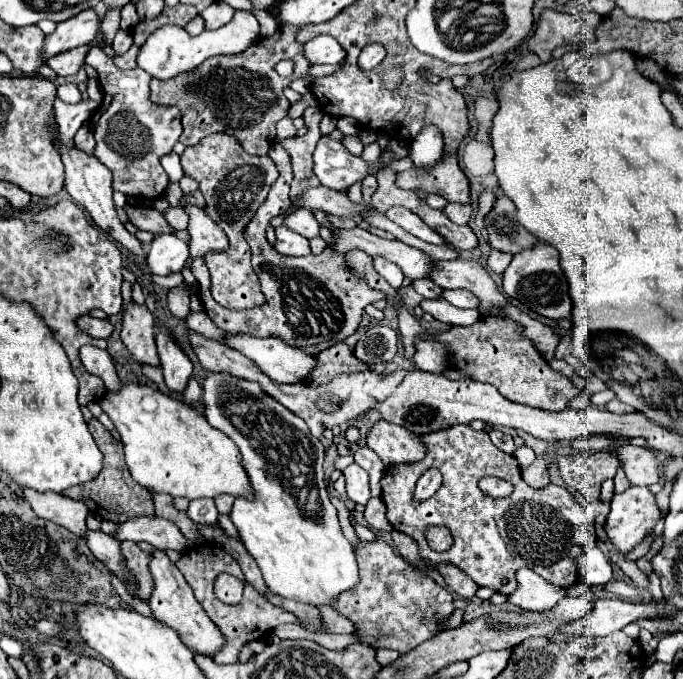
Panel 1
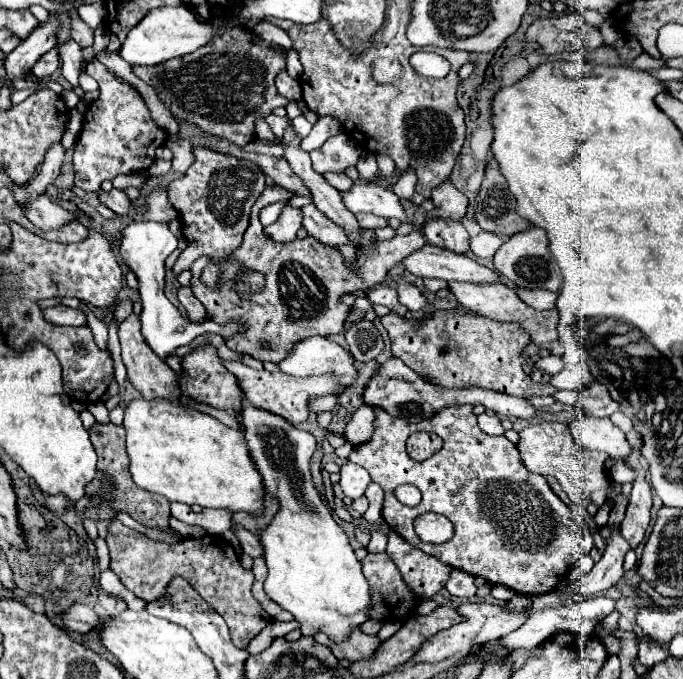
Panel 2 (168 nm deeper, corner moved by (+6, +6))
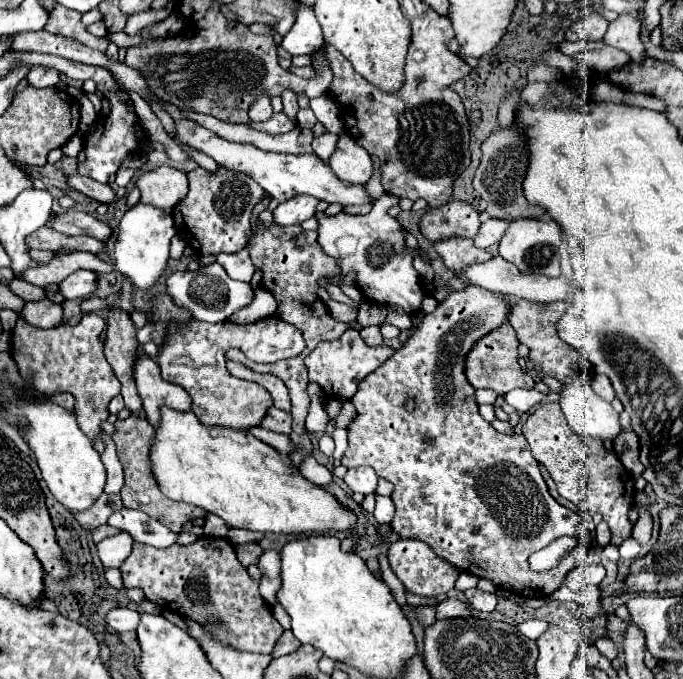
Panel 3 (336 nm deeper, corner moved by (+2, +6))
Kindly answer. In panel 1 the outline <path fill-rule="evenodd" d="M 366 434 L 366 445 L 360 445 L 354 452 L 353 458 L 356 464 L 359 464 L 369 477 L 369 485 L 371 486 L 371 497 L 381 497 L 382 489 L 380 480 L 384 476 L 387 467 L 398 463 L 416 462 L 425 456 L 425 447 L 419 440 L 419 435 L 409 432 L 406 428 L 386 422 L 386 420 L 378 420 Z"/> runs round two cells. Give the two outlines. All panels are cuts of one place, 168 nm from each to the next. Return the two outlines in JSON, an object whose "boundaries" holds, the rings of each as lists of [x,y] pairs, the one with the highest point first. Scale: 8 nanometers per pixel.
{"boundaries":[[[[378,420],[366,434],[366,445],[390,467],[398,463],[416,462],[425,456],[419,435],[406,428]]],[[[360,445],[353,455],[356,464],[359,464],[369,477],[369,485],[371,486],[371,497],[381,497],[382,489],[380,480],[387,470],[378,454],[374,453],[369,446]]]]}

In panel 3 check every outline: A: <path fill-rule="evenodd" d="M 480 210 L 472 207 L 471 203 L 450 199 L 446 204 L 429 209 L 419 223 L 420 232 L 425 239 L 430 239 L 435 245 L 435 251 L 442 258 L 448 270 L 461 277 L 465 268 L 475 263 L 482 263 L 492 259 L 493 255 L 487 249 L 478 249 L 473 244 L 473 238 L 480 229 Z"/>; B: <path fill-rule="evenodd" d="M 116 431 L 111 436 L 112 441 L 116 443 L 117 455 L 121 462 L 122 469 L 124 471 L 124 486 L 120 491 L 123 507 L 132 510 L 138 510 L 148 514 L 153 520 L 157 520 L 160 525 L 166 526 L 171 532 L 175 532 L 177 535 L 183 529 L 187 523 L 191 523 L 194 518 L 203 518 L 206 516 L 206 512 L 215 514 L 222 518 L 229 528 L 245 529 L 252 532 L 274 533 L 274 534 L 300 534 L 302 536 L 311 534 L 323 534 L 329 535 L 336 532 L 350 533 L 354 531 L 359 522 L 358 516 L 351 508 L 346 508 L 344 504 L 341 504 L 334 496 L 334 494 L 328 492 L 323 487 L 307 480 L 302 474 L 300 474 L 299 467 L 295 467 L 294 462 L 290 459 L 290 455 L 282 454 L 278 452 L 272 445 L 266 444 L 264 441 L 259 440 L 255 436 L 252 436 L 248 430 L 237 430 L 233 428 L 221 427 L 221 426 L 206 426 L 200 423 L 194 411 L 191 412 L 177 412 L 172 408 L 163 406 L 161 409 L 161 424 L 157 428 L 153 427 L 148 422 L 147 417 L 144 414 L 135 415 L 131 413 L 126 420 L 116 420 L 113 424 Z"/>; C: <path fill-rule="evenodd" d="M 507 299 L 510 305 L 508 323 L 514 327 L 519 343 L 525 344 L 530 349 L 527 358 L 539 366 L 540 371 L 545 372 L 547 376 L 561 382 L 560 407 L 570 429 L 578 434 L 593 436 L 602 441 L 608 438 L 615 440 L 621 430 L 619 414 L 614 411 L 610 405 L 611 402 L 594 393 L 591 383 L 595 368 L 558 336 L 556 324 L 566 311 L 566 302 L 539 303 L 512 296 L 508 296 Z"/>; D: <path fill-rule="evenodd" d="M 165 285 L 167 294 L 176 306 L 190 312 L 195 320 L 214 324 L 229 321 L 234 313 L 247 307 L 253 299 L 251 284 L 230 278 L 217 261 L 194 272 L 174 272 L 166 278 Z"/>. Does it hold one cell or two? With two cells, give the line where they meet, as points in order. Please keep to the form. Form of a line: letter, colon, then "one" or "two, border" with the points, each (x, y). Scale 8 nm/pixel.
A: two, border (472, 239), (457, 236), (437, 240), (434, 243)
B: two, border (156, 428), (149, 454), (151, 473), (156, 484), (169, 498), (202, 507), (206, 511)
C: one
D: one

